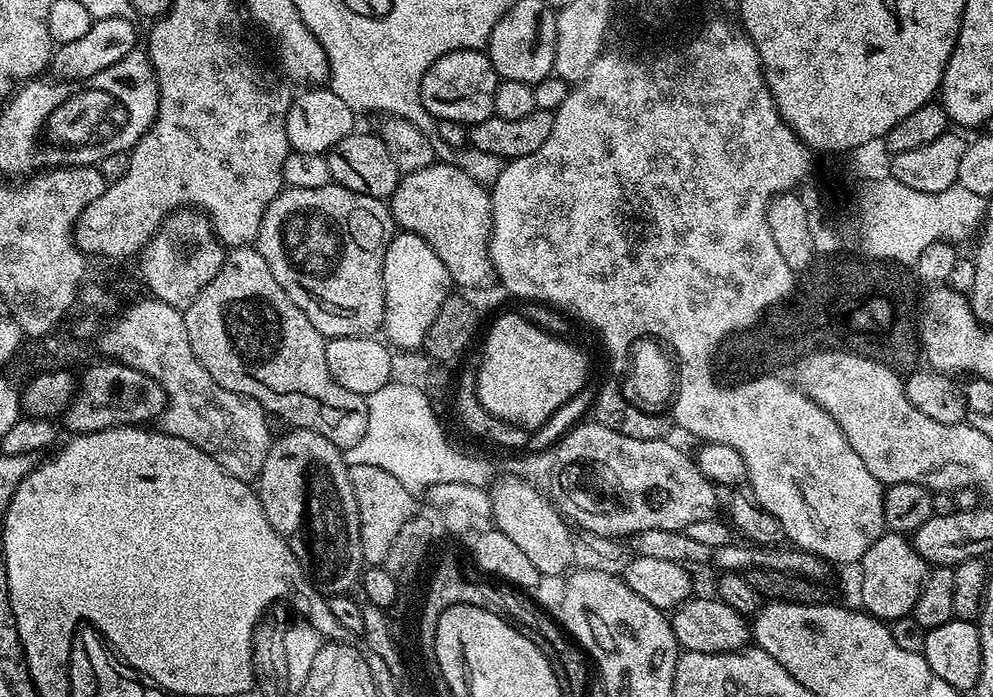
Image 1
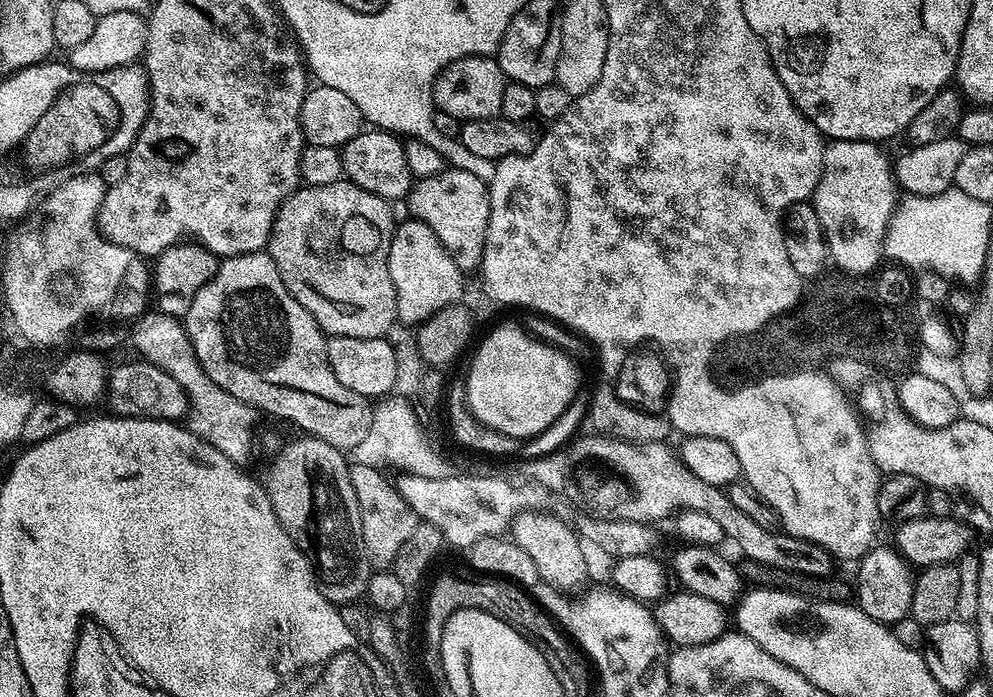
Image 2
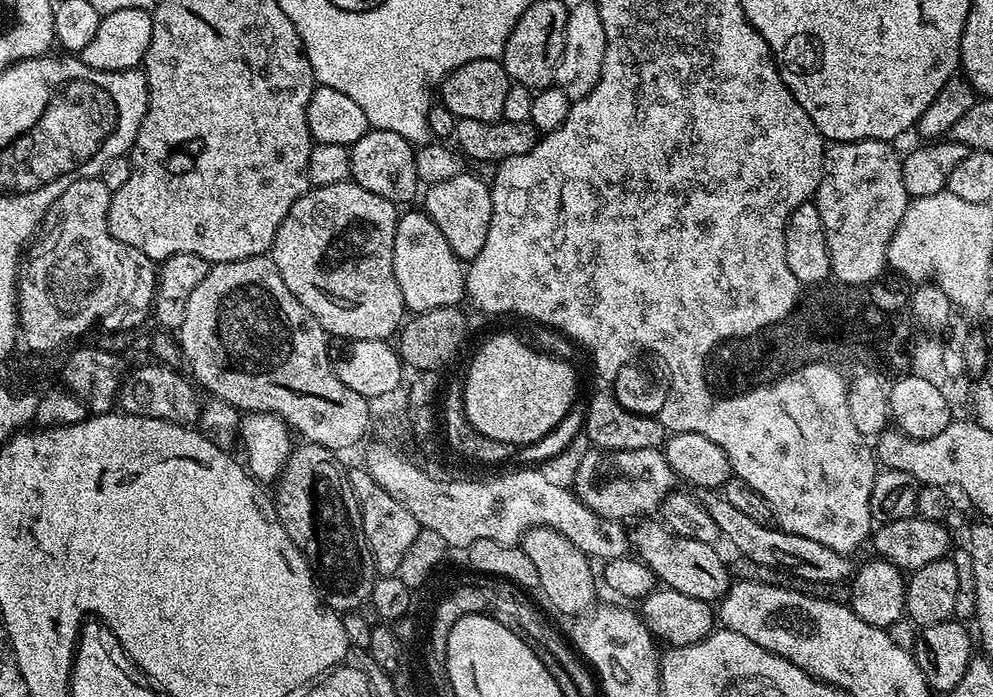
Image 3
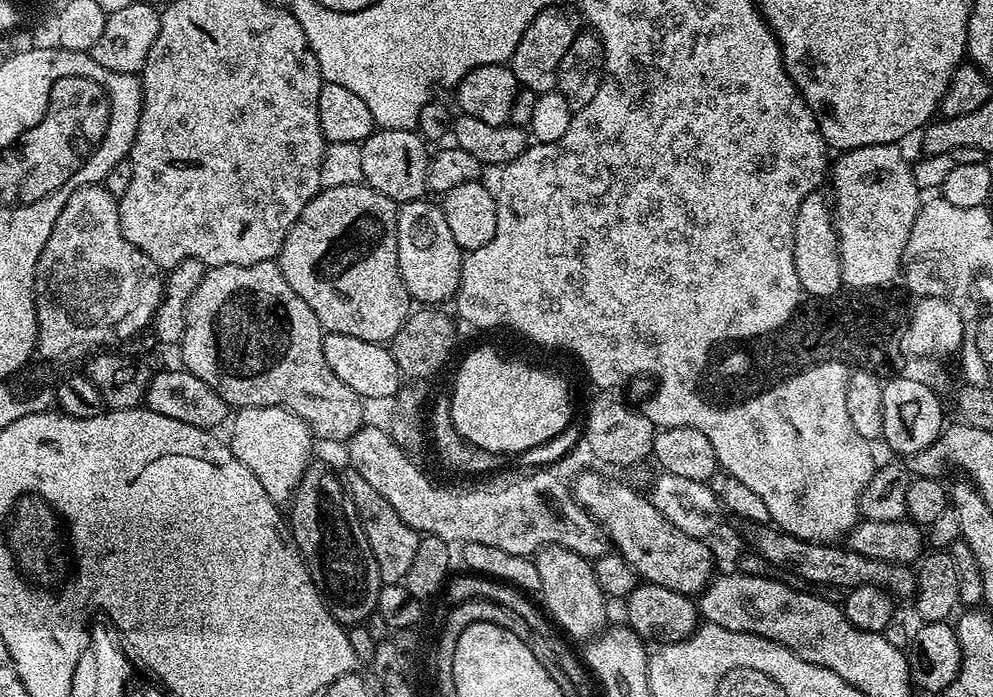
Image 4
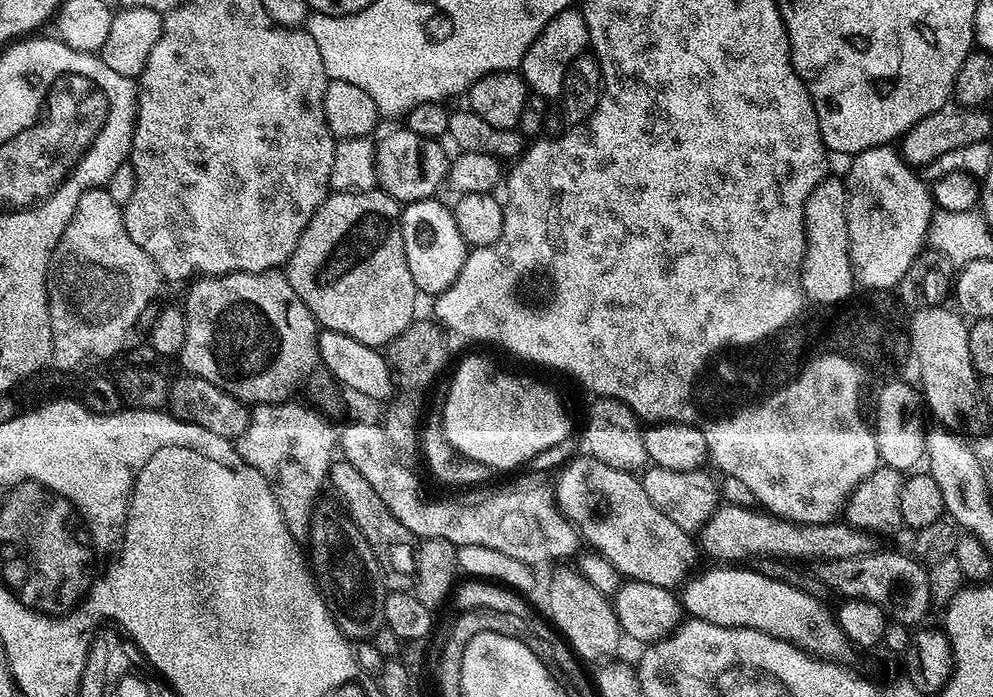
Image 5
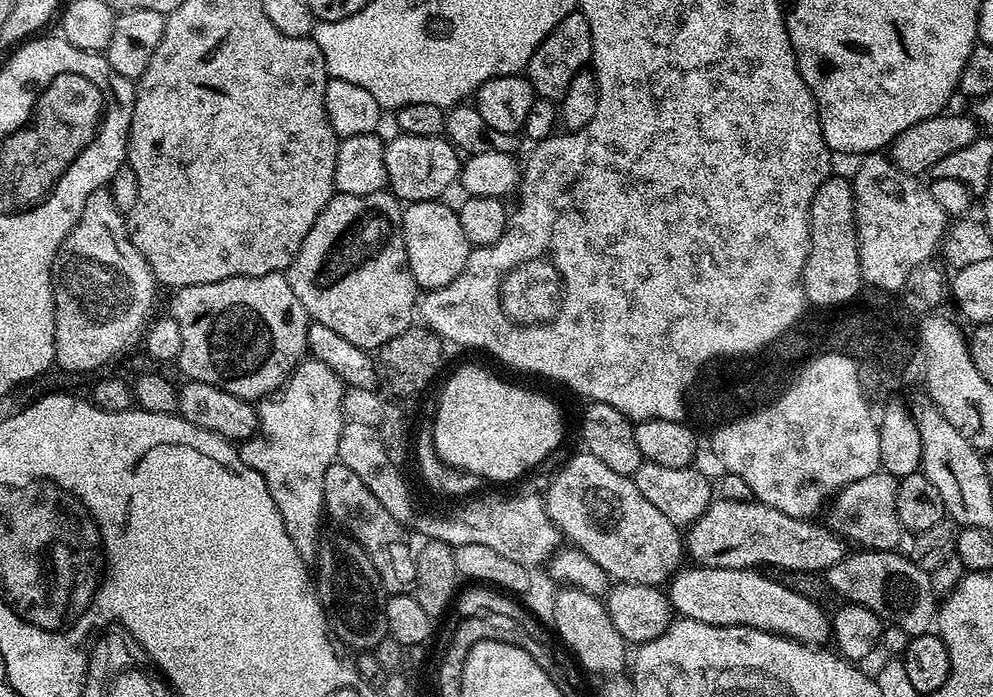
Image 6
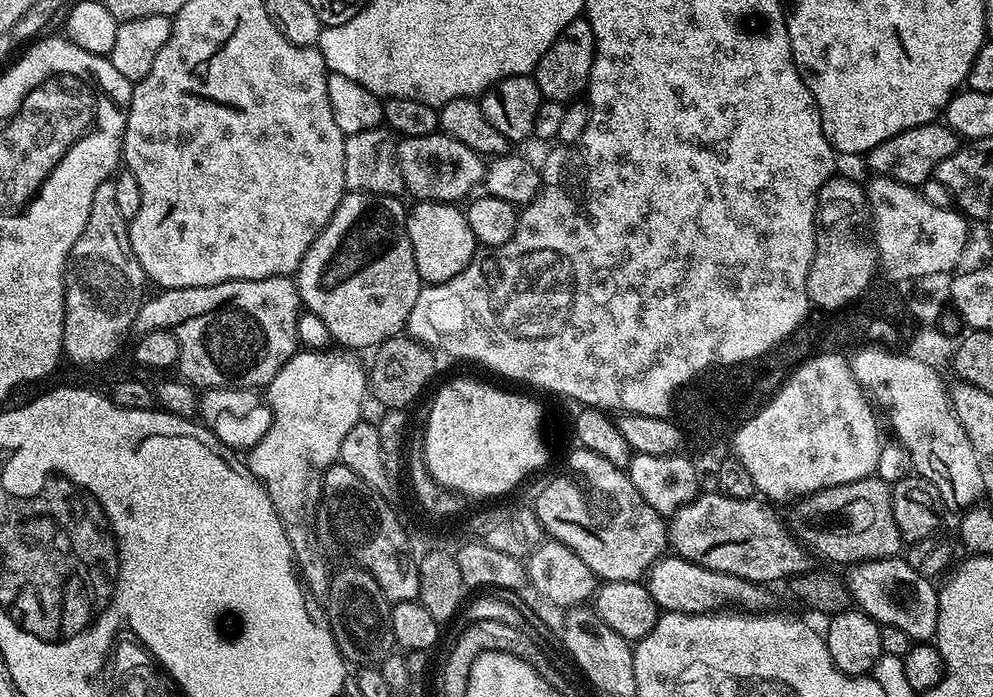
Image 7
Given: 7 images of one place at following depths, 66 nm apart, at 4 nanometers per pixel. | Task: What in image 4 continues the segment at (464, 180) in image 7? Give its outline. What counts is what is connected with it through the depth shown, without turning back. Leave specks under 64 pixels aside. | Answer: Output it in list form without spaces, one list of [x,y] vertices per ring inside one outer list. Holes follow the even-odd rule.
[[[380,128],[371,132],[360,144],[362,154],[362,174],[364,183],[369,188],[386,198],[395,200],[397,205],[406,204],[409,200],[419,200],[425,195],[427,170],[430,159],[429,145],[419,132],[407,128],[394,130]]]

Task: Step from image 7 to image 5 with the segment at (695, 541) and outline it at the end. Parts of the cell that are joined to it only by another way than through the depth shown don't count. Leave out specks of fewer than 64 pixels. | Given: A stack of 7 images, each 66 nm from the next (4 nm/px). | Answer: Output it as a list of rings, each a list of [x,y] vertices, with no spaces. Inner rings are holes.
[[[725,503],[717,508],[716,513],[704,523],[698,533],[698,544],[708,556],[713,556],[716,562],[744,562],[749,558],[758,556],[774,556],[777,558],[792,558],[788,556],[805,556],[812,561],[837,560],[838,558],[858,558],[870,556],[877,551],[877,533],[865,528],[858,528],[849,522],[833,522],[831,524],[795,524],[789,520],[781,520],[780,517],[769,514],[764,510],[751,508],[739,508],[736,504]]]

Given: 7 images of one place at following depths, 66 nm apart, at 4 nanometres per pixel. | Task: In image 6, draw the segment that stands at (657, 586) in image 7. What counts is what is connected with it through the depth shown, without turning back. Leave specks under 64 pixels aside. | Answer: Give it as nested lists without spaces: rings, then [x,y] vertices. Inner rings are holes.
[[[703,566],[685,567],[672,577],[666,588],[668,601],[672,603],[673,613],[677,617],[694,622],[702,622],[710,626],[738,626],[739,628],[757,628],[763,632],[772,632],[776,636],[787,636],[789,640],[797,640],[799,644],[824,646],[829,643],[832,625],[829,617],[817,601],[802,598],[802,594],[794,594],[794,590],[786,590],[779,579],[770,577],[760,570],[747,568],[706,568]]]

